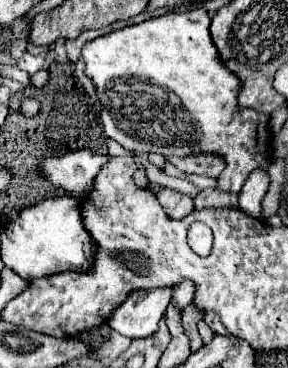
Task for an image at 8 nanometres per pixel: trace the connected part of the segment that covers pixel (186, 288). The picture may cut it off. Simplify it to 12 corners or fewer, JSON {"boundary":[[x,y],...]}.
{"boundary":[[184,281],[173,288],[171,302],[180,309],[190,303],[192,283]]}

